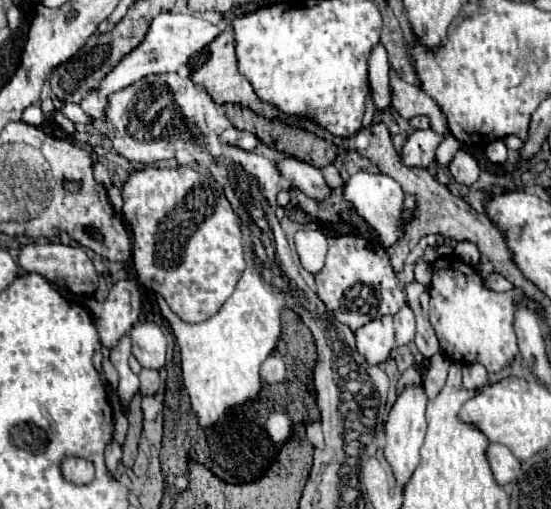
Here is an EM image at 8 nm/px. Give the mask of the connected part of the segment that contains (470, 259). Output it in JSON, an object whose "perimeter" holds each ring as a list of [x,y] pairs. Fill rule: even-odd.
{"perimeter":[[[465,240],[463,246],[455,246],[455,256],[461,258],[461,260],[463,260],[465,264],[469,264],[469,266],[477,266],[481,252],[479,252],[479,248],[477,248],[475,244],[471,244],[471,242]]]}

